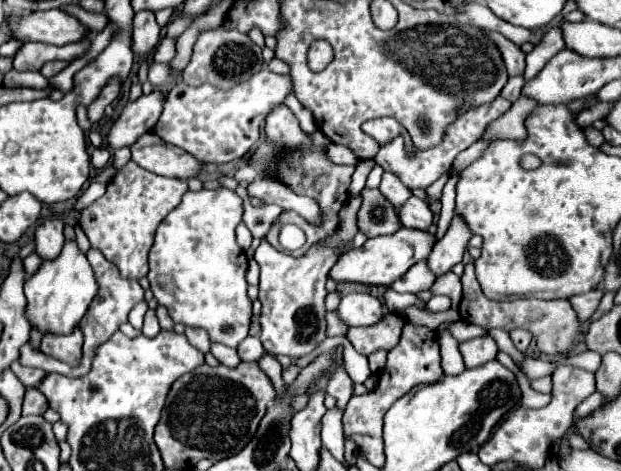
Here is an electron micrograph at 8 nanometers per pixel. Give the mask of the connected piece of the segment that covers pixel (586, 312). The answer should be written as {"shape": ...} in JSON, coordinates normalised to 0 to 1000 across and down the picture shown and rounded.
{"shape":[[[955,614],[955,618],[948,618],[948,622],[919,631],[916,639],[919,639],[923,656],[929,660],[932,677],[936,677],[936,682],[945,682],[945,677],[961,660],[961,652],[965,652],[965,643],[968,643],[968,631],[971,631],[971,618],[968,618],[968,614]]]}

